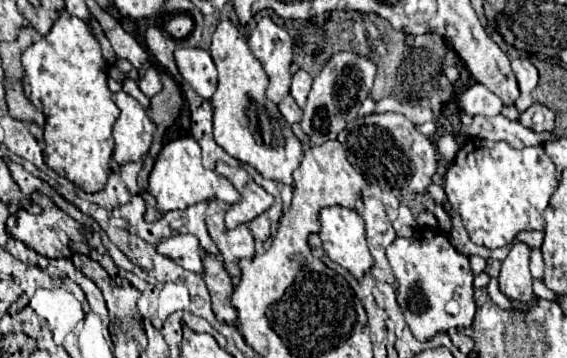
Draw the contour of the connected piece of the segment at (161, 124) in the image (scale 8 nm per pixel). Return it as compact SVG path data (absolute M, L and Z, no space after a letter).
M162 74L162 86L164 86L162 92L152 96L152 106L150 106L150 118L156 124L154 142L162 142L166 128L174 124L182 108L180 86L168 74Z

